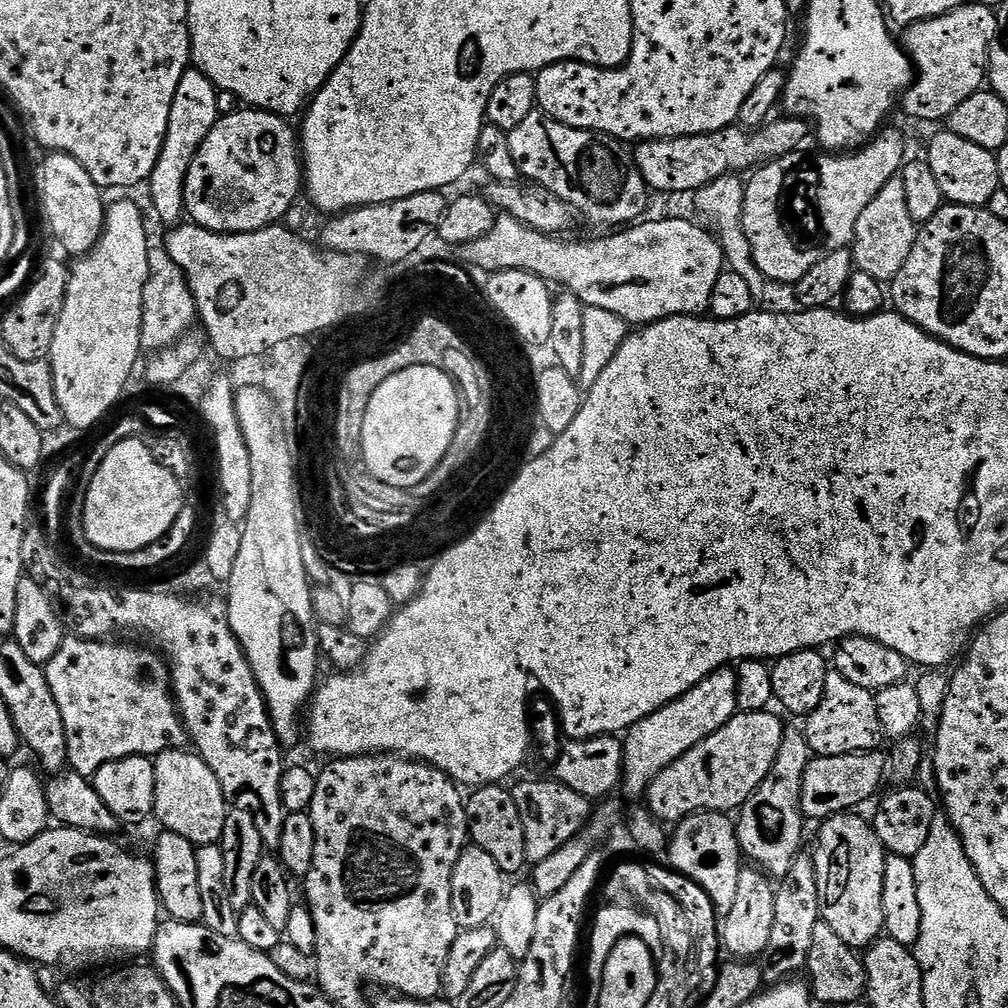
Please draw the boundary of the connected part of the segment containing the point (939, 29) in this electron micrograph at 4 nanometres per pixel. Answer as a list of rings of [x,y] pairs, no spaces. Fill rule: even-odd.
[[[967,2],[958,9],[950,10],[946,14],[942,14],[938,18],[930,18],[929,20],[923,20],[917,24],[907,25],[906,31],[908,32],[902,36],[902,47],[905,52],[908,53],[908,58],[912,62],[914,69],[914,79],[908,91],[903,93],[902,96],[902,108],[904,104],[904,112],[908,116],[913,116],[916,120],[940,120],[940,122],[947,121],[950,114],[954,114],[954,110],[958,110],[958,106],[962,106],[962,102],[966,102],[966,98],[970,98],[970,94],[981,91],[985,87],[986,77],[988,74],[988,55],[992,50],[992,42],[998,35],[998,27],[996,28],[996,20],[998,16],[993,9],[987,8],[983,2]]]

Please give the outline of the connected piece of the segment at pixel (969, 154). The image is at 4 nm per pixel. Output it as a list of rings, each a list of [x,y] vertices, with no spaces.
[[[941,130],[931,140],[926,163],[930,165],[938,186],[942,187],[944,198],[951,204],[971,208],[987,207],[996,192],[999,193],[1000,179],[995,153],[976,146],[953,132]]]

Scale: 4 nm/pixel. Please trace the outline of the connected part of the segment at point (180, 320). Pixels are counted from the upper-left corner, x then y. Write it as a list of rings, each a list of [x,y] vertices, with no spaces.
[[[162,246],[149,247],[148,261],[150,262],[150,274],[142,298],[140,343],[145,349],[159,350],[169,348],[193,327],[197,317],[196,303],[188,288],[187,277],[170,258],[165,248]]]

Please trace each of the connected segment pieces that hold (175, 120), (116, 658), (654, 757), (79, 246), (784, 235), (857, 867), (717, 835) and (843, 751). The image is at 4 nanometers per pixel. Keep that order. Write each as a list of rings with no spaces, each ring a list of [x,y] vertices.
[[[190,66],[182,74],[182,82],[178,82],[178,90],[174,90],[174,102],[170,106],[170,122],[166,126],[166,142],[162,142],[162,154],[154,166],[152,176],[146,181],[146,189],[152,195],[152,208],[156,216],[167,226],[175,226],[185,219],[184,187],[186,174],[190,170],[190,162],[194,162],[194,154],[206,142],[206,134],[214,130],[221,117],[218,110],[218,89],[202,70]]]
[[[65,638],[58,654],[50,658],[46,665],[50,690],[54,694],[54,702],[58,702],[58,710],[62,710],[62,722],[66,726],[66,746],[68,747],[67,767],[77,776],[95,777],[96,771],[115,760],[121,760],[127,756],[146,756],[155,758],[161,752],[172,749],[183,749],[189,743],[188,733],[184,730],[184,721],[180,719],[176,707],[176,698],[172,690],[172,682],[168,665],[163,655],[157,654],[151,647],[139,648],[136,644],[108,644],[107,639],[103,640],[82,640],[79,638]]]
[[[731,667],[719,668],[711,672],[698,686],[686,690],[674,702],[662,706],[654,714],[642,718],[633,728],[628,729],[623,737],[624,770],[622,773],[622,792],[628,796],[643,797],[650,782],[662,774],[670,762],[682,758],[686,750],[698,746],[710,734],[717,732],[730,718],[735,716],[736,707],[736,673]]]
[[[54,152],[45,157],[36,172],[36,192],[40,195],[40,208],[44,211],[44,220],[48,223],[53,238],[72,255],[72,258],[82,257],[96,247],[104,229],[106,200],[100,197],[103,196],[102,189],[94,182],[94,178],[90,178],[90,174],[86,174],[84,167],[66,153]]]
[[[891,126],[877,132],[864,147],[847,154],[820,154],[824,156],[812,157],[800,155],[799,151],[795,151],[789,156],[769,159],[747,177],[744,185],[742,226],[752,247],[754,262],[765,281],[772,283],[773,280],[776,284],[788,286],[797,284],[802,274],[806,274],[812,266],[818,266],[818,262],[822,262],[822,258],[828,254],[851,245],[862,210],[874,202],[878,190],[882,190],[886,182],[901,175],[906,163],[904,136],[895,132]]]
[[[848,812],[828,817],[819,828],[818,844],[812,857],[818,878],[821,921],[828,923],[842,942],[857,950],[867,949],[885,929],[882,888],[888,854],[871,825],[856,814]]]
[[[696,812],[675,825],[668,842],[671,864],[708,894],[719,919],[728,916],[738,894],[742,853],[733,819],[723,812]]]
[[[829,671],[822,702],[807,717],[806,735],[810,750],[816,756],[845,756],[855,752],[871,752],[879,749],[882,733],[879,724],[876,697],[871,691],[854,686],[842,674]]]

